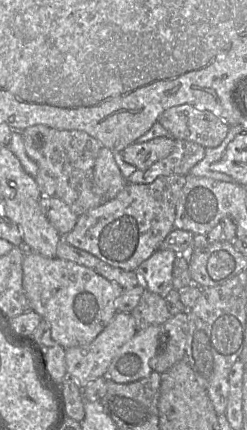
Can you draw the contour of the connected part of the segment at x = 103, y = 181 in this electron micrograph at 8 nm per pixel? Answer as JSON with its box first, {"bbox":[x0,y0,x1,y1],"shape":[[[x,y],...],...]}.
{"bbox":[94,147,127,199],"shape":[[[102,147],[94,165],[95,193],[105,199],[115,198],[127,184],[118,165],[113,151]]]}

